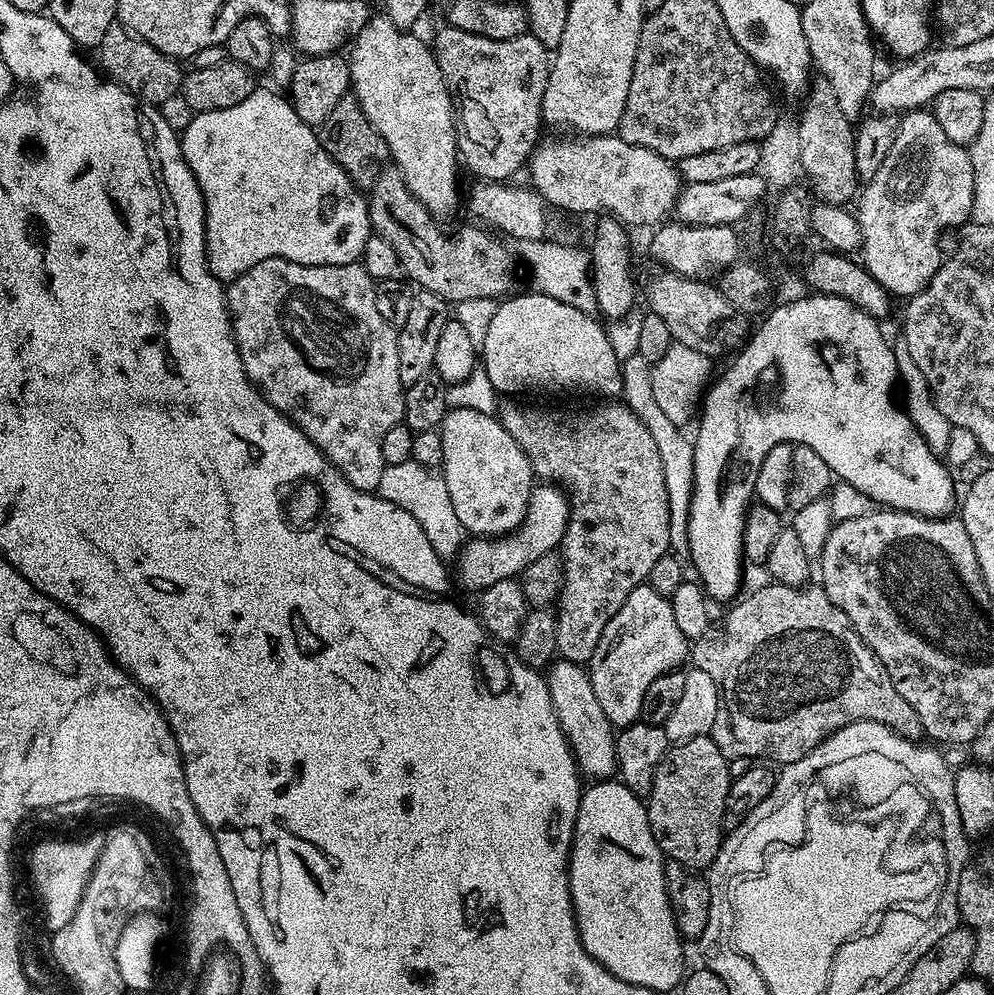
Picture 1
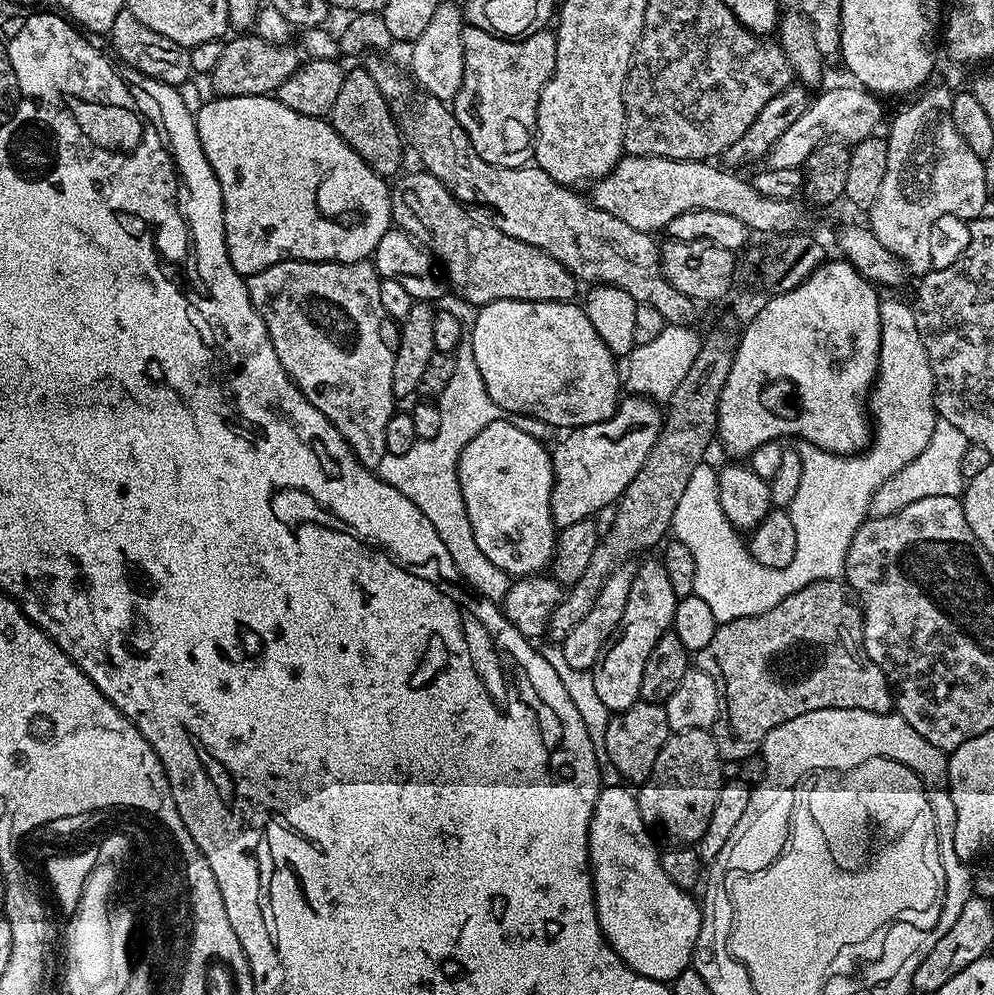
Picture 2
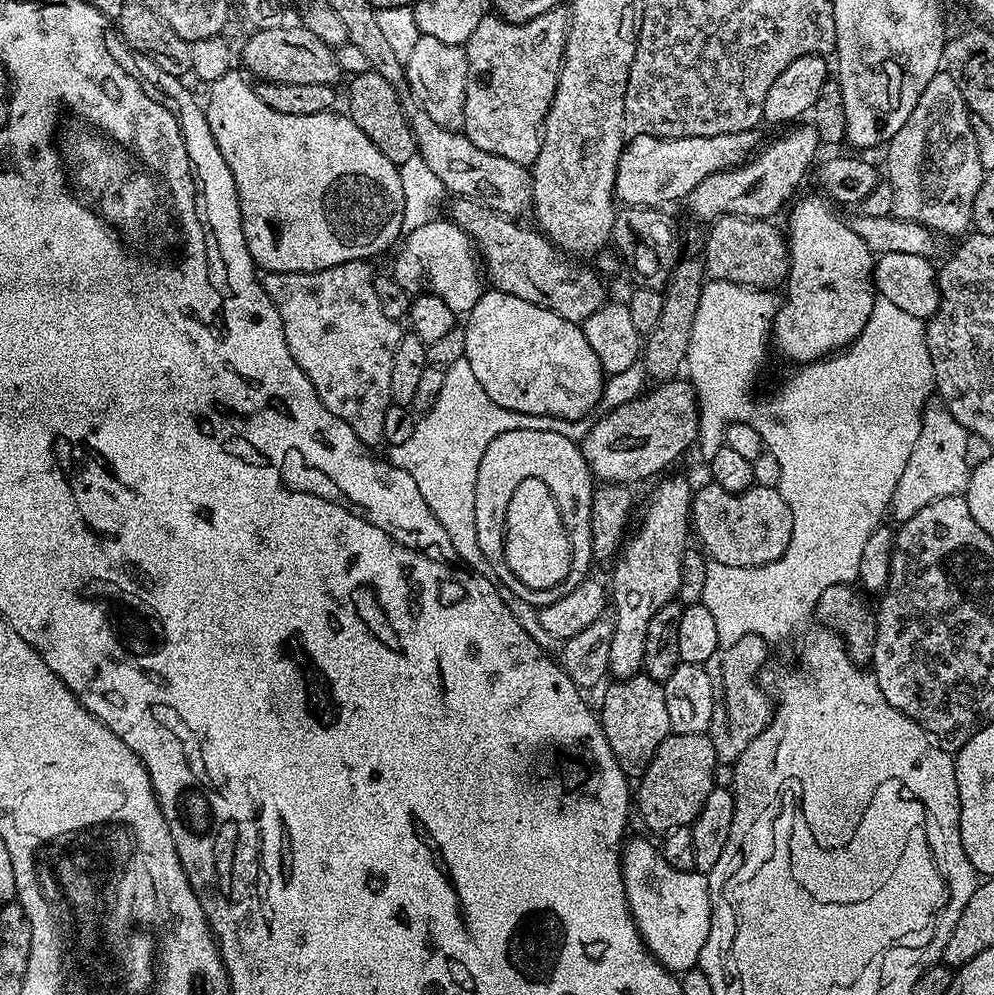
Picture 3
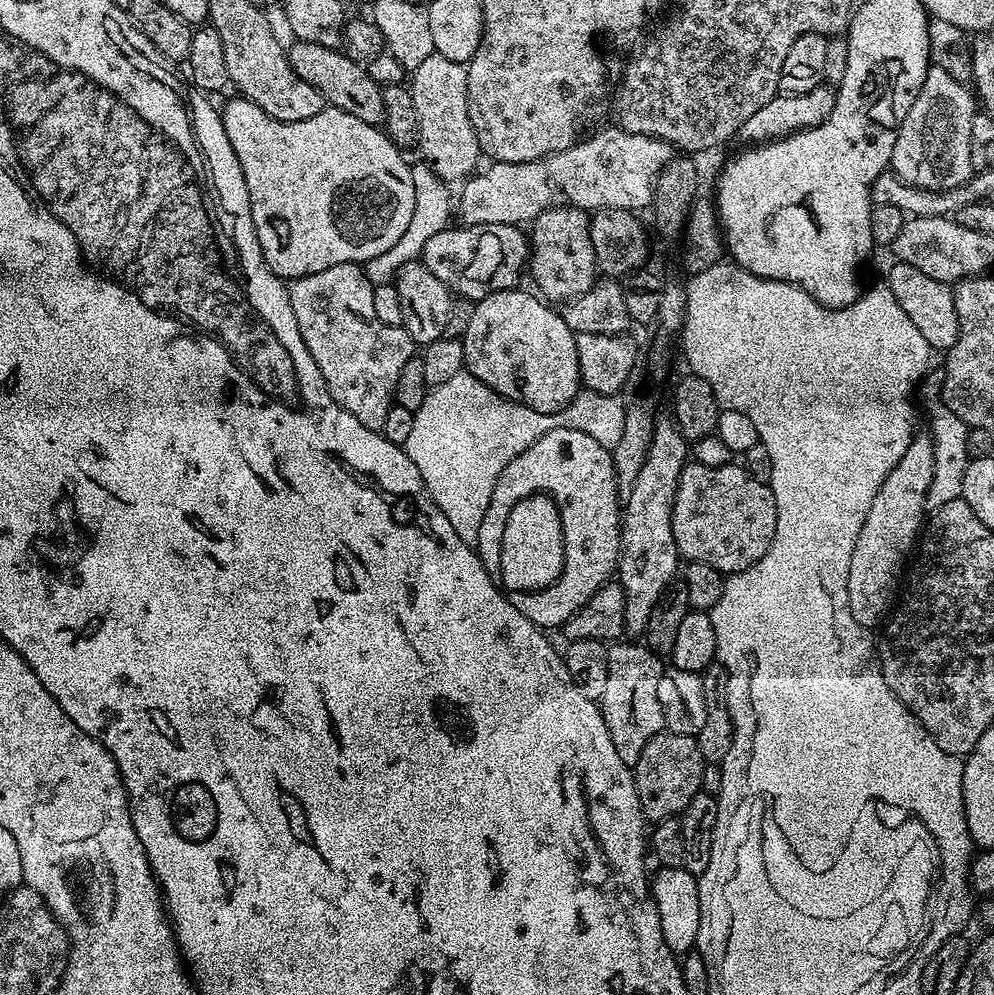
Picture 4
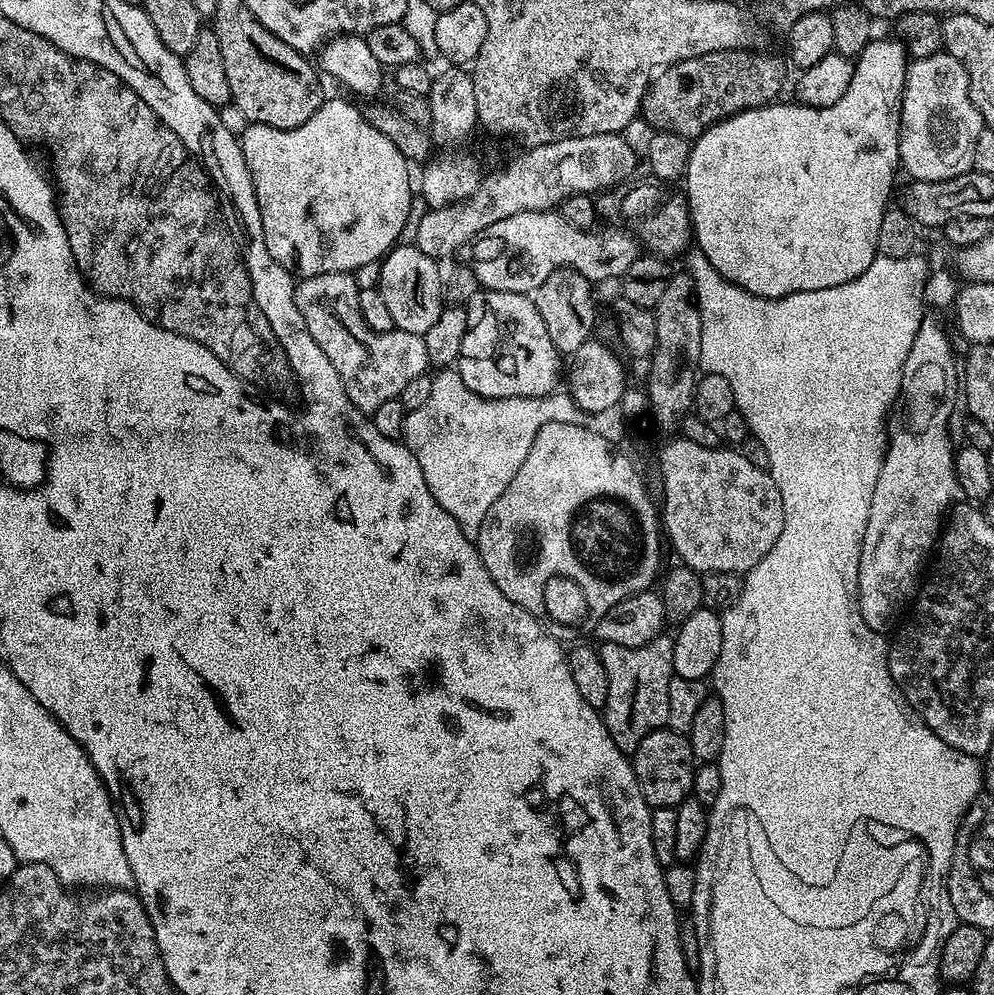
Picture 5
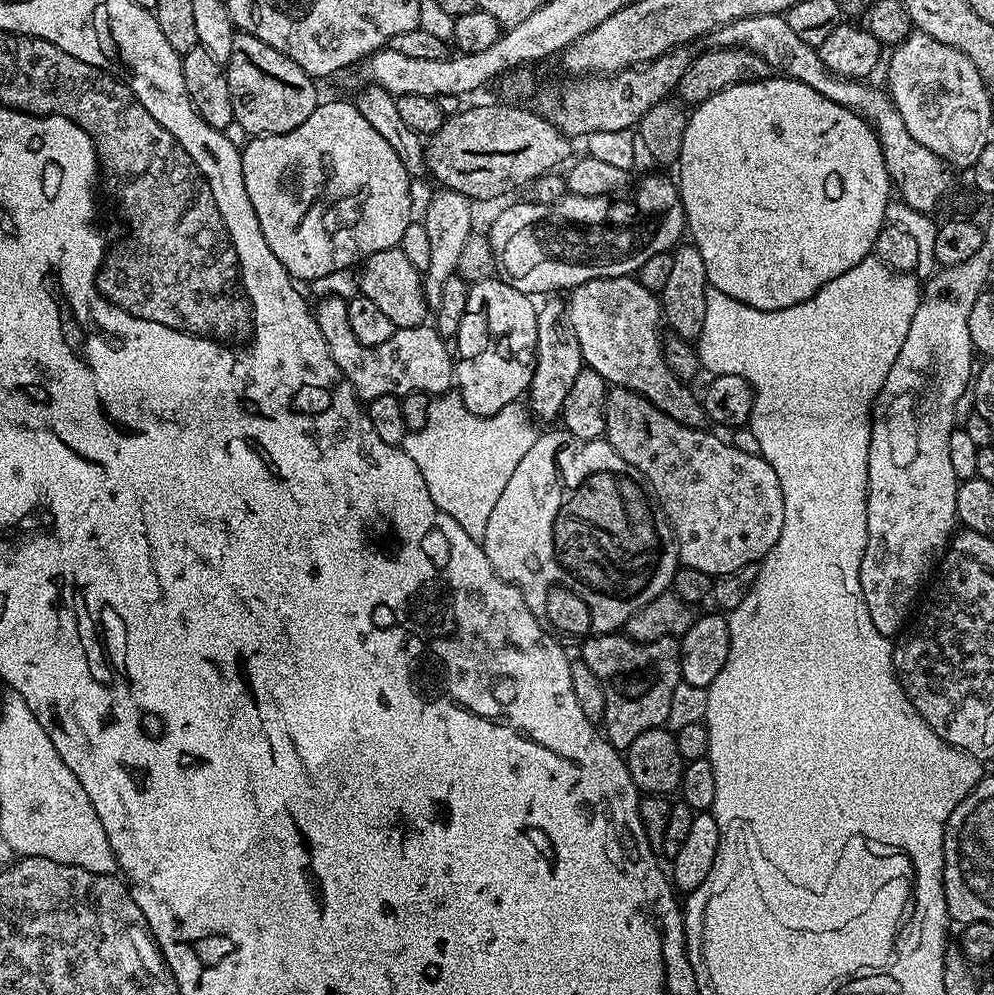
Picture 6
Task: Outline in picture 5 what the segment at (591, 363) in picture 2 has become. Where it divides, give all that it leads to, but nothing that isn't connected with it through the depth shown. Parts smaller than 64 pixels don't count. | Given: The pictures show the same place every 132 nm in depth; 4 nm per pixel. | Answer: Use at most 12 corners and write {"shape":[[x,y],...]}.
{"shape":[[488,292],[458,371],[491,400],[546,396],[562,354],[531,295]]}

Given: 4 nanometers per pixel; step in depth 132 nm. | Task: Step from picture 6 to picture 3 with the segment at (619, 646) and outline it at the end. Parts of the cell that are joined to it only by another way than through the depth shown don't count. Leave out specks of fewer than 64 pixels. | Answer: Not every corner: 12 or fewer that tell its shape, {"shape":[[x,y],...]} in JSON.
{"shape":[[645,674],[603,689],[606,742],[639,778],[672,732],[664,686]]}

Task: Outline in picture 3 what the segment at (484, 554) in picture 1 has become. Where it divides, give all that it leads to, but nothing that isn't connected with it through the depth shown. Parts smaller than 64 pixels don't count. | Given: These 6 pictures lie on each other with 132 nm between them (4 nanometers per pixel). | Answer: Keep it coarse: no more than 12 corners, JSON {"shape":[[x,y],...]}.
{"shape":[[687,378],[609,408],[582,441],[600,482],[659,477],[700,432]]}

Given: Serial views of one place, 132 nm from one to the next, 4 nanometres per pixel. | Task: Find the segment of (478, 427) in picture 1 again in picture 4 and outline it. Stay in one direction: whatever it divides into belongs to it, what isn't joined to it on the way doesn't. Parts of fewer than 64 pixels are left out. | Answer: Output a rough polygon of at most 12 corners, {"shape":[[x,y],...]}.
{"shape":[[555,428],[502,470],[474,545],[502,578],[502,530],[522,498],[551,496],[572,588],[513,592],[559,629],[620,563],[611,451]]}

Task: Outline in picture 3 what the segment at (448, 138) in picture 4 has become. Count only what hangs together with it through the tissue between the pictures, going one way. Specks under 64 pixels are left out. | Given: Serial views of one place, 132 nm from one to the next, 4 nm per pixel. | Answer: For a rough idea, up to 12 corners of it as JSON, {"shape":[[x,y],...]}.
{"shape":[[420,35],[404,75],[419,111],[463,125],[461,45]]}

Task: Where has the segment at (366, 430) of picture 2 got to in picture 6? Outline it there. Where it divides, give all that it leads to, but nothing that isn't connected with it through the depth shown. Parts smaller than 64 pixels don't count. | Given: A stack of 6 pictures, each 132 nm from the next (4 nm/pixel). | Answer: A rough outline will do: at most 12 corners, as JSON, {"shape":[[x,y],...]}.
{"shape":[[348,301],[314,315],[330,358],[361,401],[443,396],[454,356],[435,327],[362,346]]}

